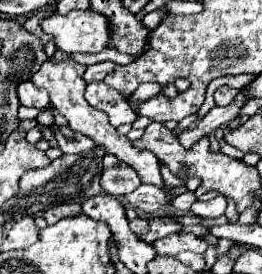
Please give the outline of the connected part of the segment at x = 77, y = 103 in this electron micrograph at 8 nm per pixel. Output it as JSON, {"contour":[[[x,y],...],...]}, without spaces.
{"contour":[[[44,62],[44,64],[40,66],[40,70],[38,70],[36,74],[32,74],[30,80],[32,80],[38,88],[42,88],[42,90],[48,92],[50,104],[68,120],[68,126],[70,126],[74,132],[80,132],[80,134],[92,138],[96,146],[102,146],[108,154],[112,154],[112,156],[116,156],[118,160],[130,164],[130,166],[138,172],[138,176],[140,176],[140,180],[142,180],[144,184],[154,184],[154,186],[158,186],[160,190],[166,192],[168,202],[172,202],[176,196],[170,194],[172,188],[166,186],[166,182],[162,180],[158,158],[156,158],[150,150],[138,150],[126,136],[120,136],[120,134],[116,132],[116,128],[108,122],[108,116],[106,116],[104,112],[98,112],[98,110],[96,110],[94,106],[90,106],[88,100],[84,98],[84,88],[86,88],[86,82],[84,82],[84,78],[82,78],[82,76],[84,76],[84,68],[86,68],[86,66],[76,64],[76,62],[60,62],[60,64]]]}

